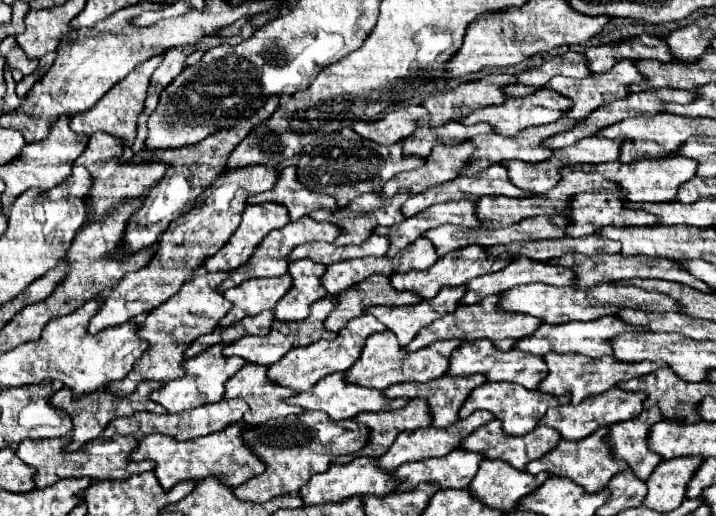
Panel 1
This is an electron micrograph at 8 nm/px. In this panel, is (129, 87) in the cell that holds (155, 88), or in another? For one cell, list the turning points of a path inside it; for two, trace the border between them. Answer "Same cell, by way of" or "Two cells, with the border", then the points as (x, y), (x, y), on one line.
Two cells, with the border (136, 137), (137, 119), (143, 110), (143, 103), (146, 99), (152, 74), (162, 63), (163, 55)

